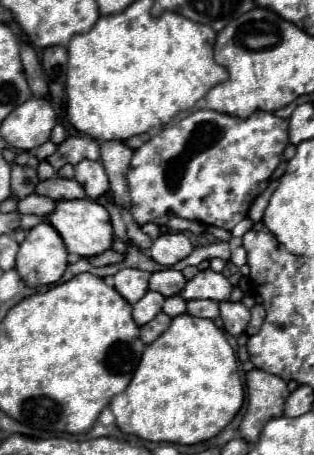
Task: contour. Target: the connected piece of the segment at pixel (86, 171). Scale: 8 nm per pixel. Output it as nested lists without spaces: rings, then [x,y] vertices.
[[[79,161],[75,165],[75,179],[83,185],[89,199],[99,199],[109,189],[109,179],[99,161]]]

